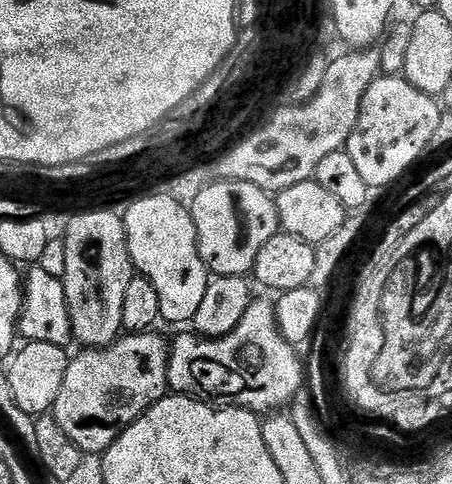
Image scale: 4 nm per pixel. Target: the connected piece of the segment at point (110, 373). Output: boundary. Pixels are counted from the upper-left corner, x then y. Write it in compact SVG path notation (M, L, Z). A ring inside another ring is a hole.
M147 331L145 333L132 333L123 335L118 340L113 341L111 345L105 345L102 349L86 349L77 358L71 360L68 371L64 375L64 387L60 387L60 395L56 395L56 403L52 410L52 414L56 419L56 423L63 428L64 434L68 435L68 439L81 449L83 454L94 453L103 454L108 447L112 447L112 443L116 443L116 439L122 430L126 429L136 419L140 419L140 415L144 415L149 409L156 404L161 397L167 396L170 380L168 379L168 363L170 362L170 345L162 337L157 337L157 332Z

